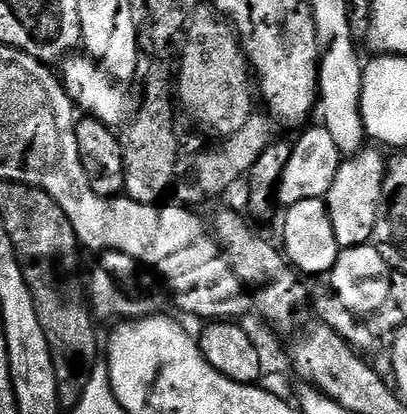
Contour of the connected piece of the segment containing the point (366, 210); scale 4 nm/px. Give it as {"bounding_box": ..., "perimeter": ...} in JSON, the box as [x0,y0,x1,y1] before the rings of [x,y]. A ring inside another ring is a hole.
{"bounding_box":[326,147,386,249],"perimeter":[[[365,147],[359,153],[353,153],[347,159],[341,160],[340,166],[338,167],[338,175],[334,175],[334,183],[328,192],[326,200],[328,203],[330,223],[334,223],[334,239],[338,239],[341,249],[366,245],[372,240],[374,223],[380,210],[382,183],[384,182],[384,166],[386,164],[385,154],[380,154],[379,151],[381,152],[381,150],[379,148],[376,149]]]}

